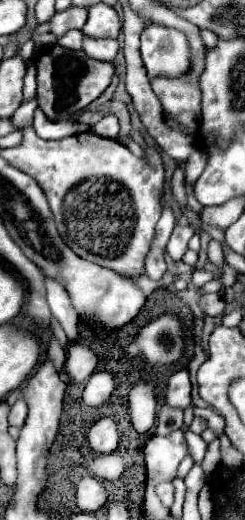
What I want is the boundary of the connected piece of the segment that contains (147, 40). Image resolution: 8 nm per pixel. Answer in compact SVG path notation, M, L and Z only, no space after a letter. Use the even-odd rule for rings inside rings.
M153 25L141 33L141 59L149 77L179 77L189 67L187 39L181 31Z

